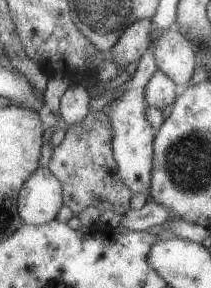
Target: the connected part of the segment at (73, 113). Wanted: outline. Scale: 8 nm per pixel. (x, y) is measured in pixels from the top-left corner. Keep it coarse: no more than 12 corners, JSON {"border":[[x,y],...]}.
{"border":[[83,82],[61,97],[60,116],[69,126],[90,113],[91,97]]}

